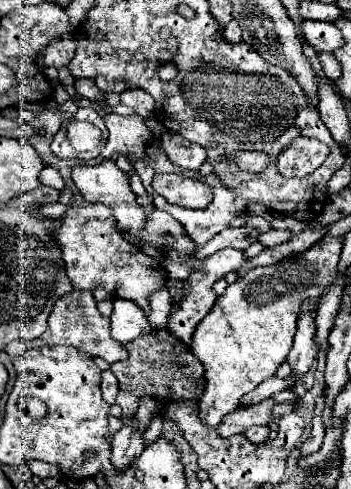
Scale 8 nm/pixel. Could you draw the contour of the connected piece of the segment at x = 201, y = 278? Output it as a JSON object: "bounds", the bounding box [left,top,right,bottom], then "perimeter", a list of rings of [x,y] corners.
{"bounds":[169,247,245,345],"perimeter":[[[227,247],[227,249],[221,249],[221,251],[217,251],[215,255],[211,255],[211,257],[207,257],[205,261],[203,261],[203,265],[199,265],[195,271],[191,271],[191,275],[189,275],[189,279],[187,279],[187,283],[189,283],[189,287],[191,287],[191,293],[173,309],[173,313],[171,313],[171,317],[169,317],[169,329],[171,329],[171,333],[179,339],[179,341],[183,341],[185,345],[191,345],[191,337],[193,337],[193,333],[195,333],[195,327],[201,323],[201,319],[211,311],[211,307],[215,305],[215,293],[213,293],[213,283],[217,281],[217,279],[221,279],[221,277],[225,277],[229,271],[237,271],[243,263],[245,263],[245,253],[241,251],[241,249],[233,249],[233,247]]]}

